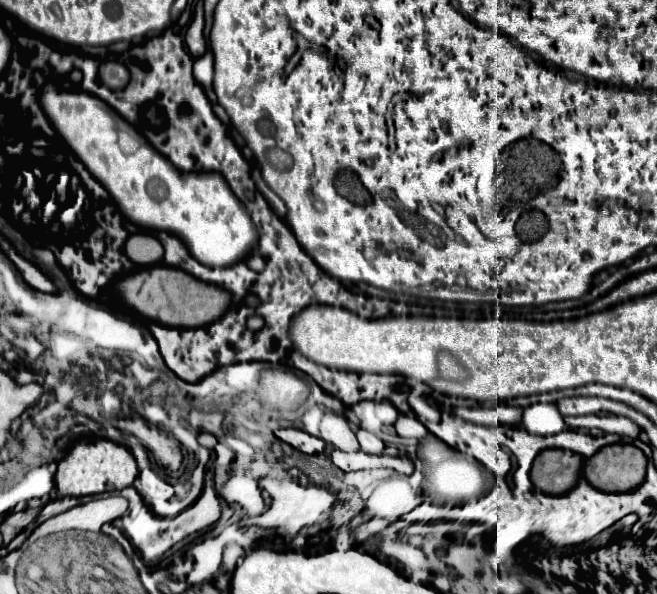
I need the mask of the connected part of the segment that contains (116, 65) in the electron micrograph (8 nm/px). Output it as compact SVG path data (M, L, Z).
M104 62L100 66L100 78L108 88L124 88L130 80L130 72L120 62Z

